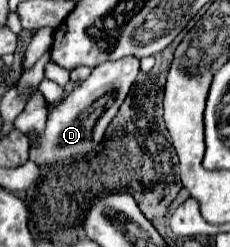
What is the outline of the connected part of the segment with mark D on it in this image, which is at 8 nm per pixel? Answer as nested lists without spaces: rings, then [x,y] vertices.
[[[123,57],[117,61],[107,61],[103,65],[97,65],[83,83],[75,85],[63,101],[59,101],[49,109],[43,131],[27,133],[31,143],[29,161],[33,161],[37,167],[45,167],[59,161],[85,157],[97,151],[111,119],[117,115],[121,103],[125,101],[137,73],[139,73],[137,57]]]

